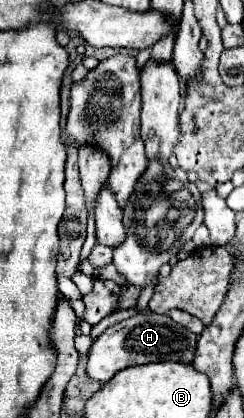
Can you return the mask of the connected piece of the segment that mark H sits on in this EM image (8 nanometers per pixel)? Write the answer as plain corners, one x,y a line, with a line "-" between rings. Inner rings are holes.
139,313
135,317
111,325
93,341
87,353
87,375
99,383
107,383
117,371
133,365
145,365
155,361
183,361
185,365
189,365
193,361
195,347
197,335
177,325
167,315

